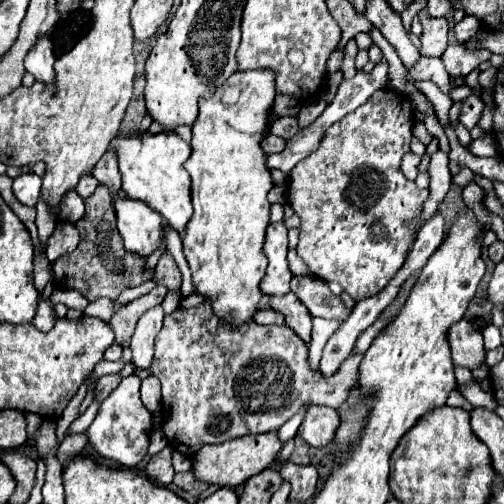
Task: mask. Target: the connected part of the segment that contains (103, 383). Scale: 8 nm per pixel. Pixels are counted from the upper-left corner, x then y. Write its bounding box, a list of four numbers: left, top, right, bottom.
[94,372,122,400]

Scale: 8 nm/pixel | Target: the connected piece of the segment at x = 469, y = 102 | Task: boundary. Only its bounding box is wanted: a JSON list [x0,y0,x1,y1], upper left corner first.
[460,94,484,128]

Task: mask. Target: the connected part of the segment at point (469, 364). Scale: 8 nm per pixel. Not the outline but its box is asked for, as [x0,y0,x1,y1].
[448,320,486,368]

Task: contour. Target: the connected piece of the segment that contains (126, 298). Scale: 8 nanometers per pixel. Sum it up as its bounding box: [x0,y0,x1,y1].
[116,280,157,303]

